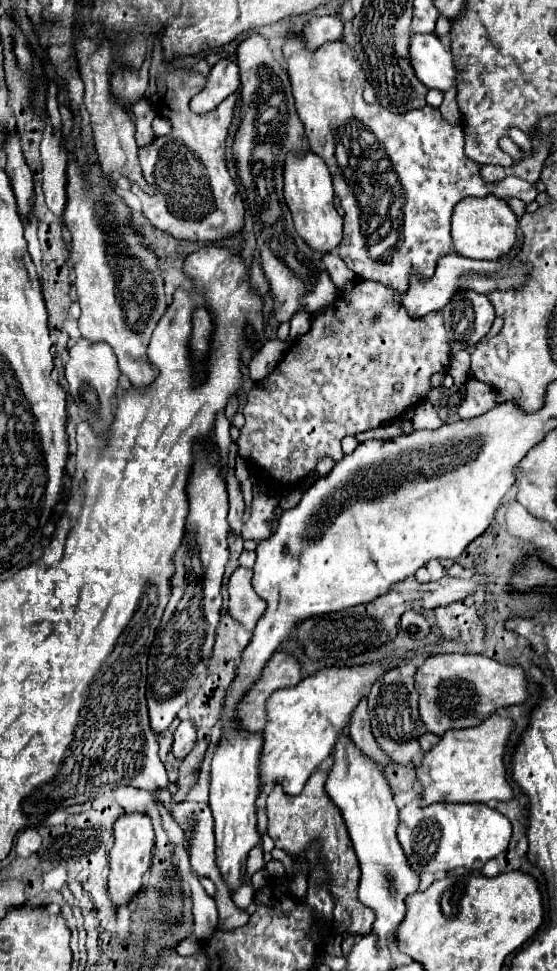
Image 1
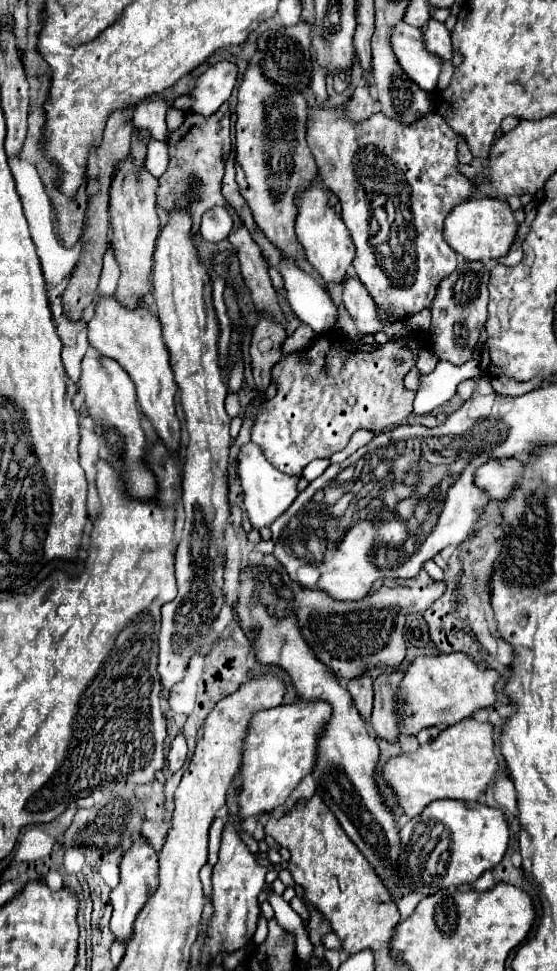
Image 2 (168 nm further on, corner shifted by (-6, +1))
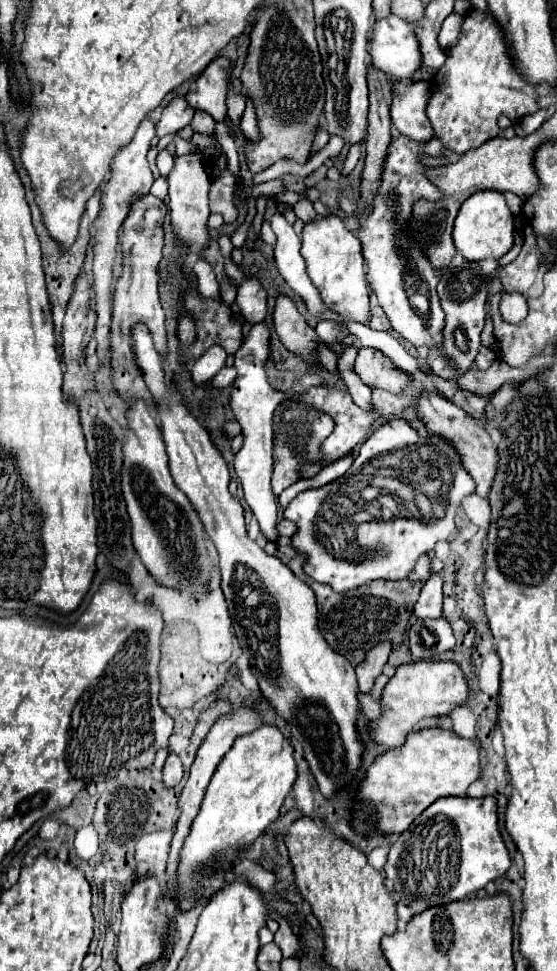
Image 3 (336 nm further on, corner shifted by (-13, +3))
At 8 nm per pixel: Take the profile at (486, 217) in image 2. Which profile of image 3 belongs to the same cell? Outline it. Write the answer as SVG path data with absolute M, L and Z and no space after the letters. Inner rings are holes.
M480 191L464 201L454 221L454 245L468 261L482 261L488 257L504 257L514 243L514 215L506 205L506 199L498 191Z

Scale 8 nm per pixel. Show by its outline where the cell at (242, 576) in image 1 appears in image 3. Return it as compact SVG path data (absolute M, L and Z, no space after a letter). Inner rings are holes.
M278 547L274 549L274 555L282 559L302 581L312 583L312 589L318 599L318 627L326 643L340 655L344 655L354 667L364 661L366 653L384 641L390 641L394 649L398 649L404 643L406 627L414 615L414 605L418 601L418 595L424 587L424 583L430 579L430 557L422 555L416 563L416 569L410 577L402 581L370 581L350 593L336 593L324 583L316 583L302 571L302 557L290 549L290 547Z

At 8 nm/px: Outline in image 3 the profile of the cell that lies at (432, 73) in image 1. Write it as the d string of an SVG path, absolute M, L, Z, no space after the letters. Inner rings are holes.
M396 15L376 21L370 55L374 67L394 79L412 79L422 69L422 51L414 27Z

